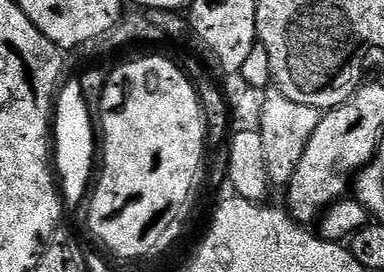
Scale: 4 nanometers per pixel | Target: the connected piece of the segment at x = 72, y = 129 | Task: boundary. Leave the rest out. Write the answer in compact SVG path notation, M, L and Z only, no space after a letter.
M72 78L70 82L63 83L55 99L52 112L52 162L60 185L60 192L67 207L78 205L85 199L90 183L88 180L93 177L92 164L96 162L96 130L92 128L92 112L87 108L83 98L83 90L77 79Z

